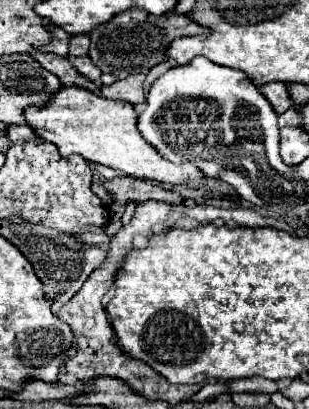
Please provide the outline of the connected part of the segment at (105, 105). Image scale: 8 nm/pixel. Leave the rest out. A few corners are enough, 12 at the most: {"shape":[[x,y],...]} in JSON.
{"shape":[[81,87],[25,109],[61,157],[199,189],[137,129],[137,111]]}

